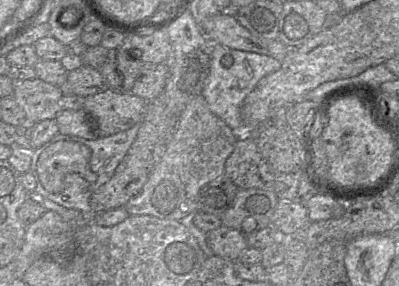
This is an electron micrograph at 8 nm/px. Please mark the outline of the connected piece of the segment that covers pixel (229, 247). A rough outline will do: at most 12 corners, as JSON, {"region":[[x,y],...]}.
{"region":[[221,225],[207,233],[214,255],[237,261],[248,248],[239,231]]}

